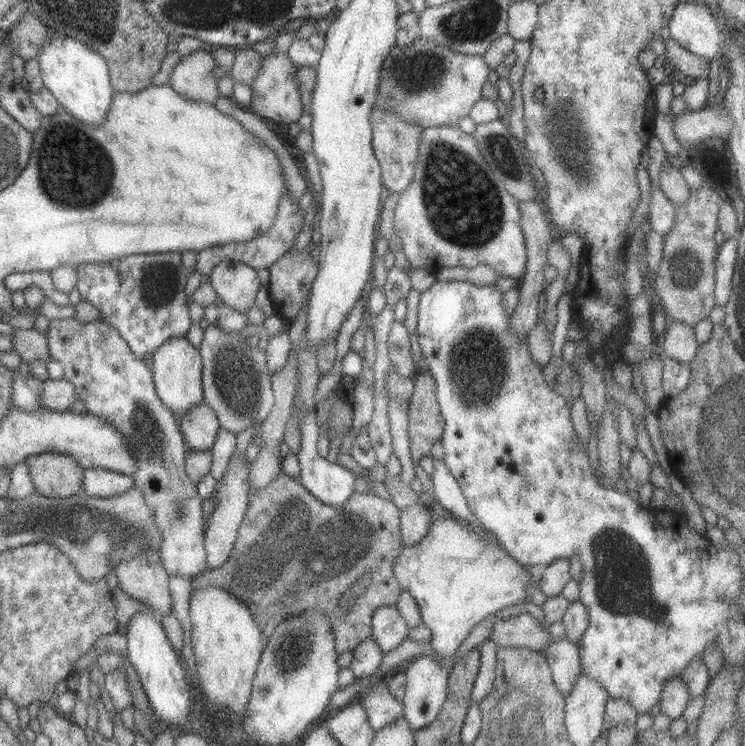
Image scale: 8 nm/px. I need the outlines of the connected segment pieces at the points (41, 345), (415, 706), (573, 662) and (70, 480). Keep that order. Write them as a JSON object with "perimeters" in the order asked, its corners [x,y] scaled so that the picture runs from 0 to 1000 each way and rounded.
{"perimeters":[[[[40,436],[20,441],[13,450],[17,460],[16,469],[36,488],[54,483],[60,488],[67,483],[62,466],[62,450],[48,445]]],[[[574,875],[554,882],[546,895],[540,898],[544,903],[542,933],[540,938],[540,961],[553,979],[562,979],[584,965],[592,952],[599,934],[601,897],[589,891]]],[[[757,854],[740,857],[729,869],[728,877],[737,894],[741,916],[758,934],[779,903],[780,887],[774,865]]],[[[63,606],[32,614],[50,665],[95,666],[109,657],[111,627],[90,610]]]]}

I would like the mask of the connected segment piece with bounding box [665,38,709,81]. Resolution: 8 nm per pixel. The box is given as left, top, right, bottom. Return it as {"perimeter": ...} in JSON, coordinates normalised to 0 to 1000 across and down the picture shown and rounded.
{"perimeter":[[[898,51],[893,54],[893,79],[919,109],[948,106],[950,102],[952,94],[945,78],[922,70]]]}

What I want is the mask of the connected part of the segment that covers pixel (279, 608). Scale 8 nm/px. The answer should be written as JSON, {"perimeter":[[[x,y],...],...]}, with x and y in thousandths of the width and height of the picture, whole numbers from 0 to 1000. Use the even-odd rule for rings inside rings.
{"perimeter":[[[377,633],[361,649],[337,662],[306,749],[297,759],[274,765],[256,776],[254,794],[272,790],[278,784],[289,784],[315,798],[318,804],[332,814],[340,834],[353,850],[353,866],[357,865],[361,850],[380,830],[401,826],[409,818],[431,818],[434,826],[442,831],[447,863],[454,878],[458,874],[472,873],[482,861],[497,854],[498,830],[503,816],[510,812],[529,811],[536,800],[536,782],[528,773],[525,759],[540,735],[534,712],[537,684],[525,672],[495,660],[475,660],[456,680],[439,678],[417,665],[412,657],[401,651],[401,647],[399,641]],[[420,753],[426,753],[426,759],[431,759],[431,764],[439,769],[434,772],[434,777],[426,772],[417,772],[417,777],[407,777],[412,767],[420,767],[415,764],[415,759],[423,761]],[[485,771],[493,771],[495,786],[494,791],[482,794],[487,795],[485,802],[490,802],[493,807],[490,831],[468,831],[463,828],[463,818],[455,815],[455,803],[468,790],[468,784],[477,784],[477,779]]]}

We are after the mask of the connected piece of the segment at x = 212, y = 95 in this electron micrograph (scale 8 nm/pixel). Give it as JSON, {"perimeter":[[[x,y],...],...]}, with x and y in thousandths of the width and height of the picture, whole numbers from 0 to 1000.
{"perimeter":[[[259,68],[240,79],[223,113],[246,131],[286,141],[295,127],[291,106],[283,101],[286,83],[283,70]]]}

